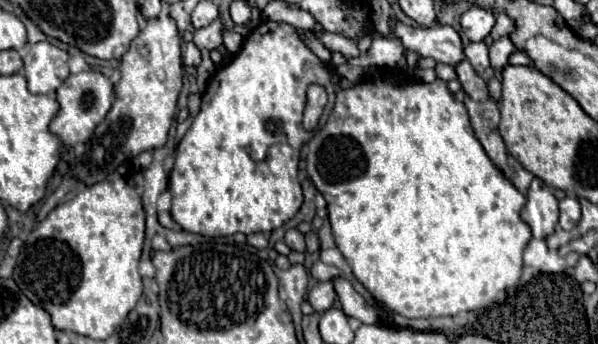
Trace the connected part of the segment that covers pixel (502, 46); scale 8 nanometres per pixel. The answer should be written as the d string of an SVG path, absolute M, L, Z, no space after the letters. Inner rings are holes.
M500 37L498 41L492 43L492 47L490 47L490 65L496 71L496 75L508 63L508 55L514 53L514 51L518 51L518 49L514 47L514 43L508 37Z

